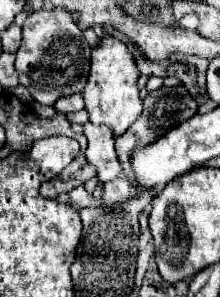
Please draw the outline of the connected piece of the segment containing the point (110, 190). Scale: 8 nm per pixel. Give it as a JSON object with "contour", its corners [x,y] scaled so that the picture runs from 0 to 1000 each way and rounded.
{"contour":[[[541,586],[541,599],[505,606],[505,613],[477,613],[477,646],[468,646],[468,680],[486,700],[514,700],[514,694],[541,694],[595,667],[623,667],[623,640],[614,626],[595,626],[595,613]]]}

